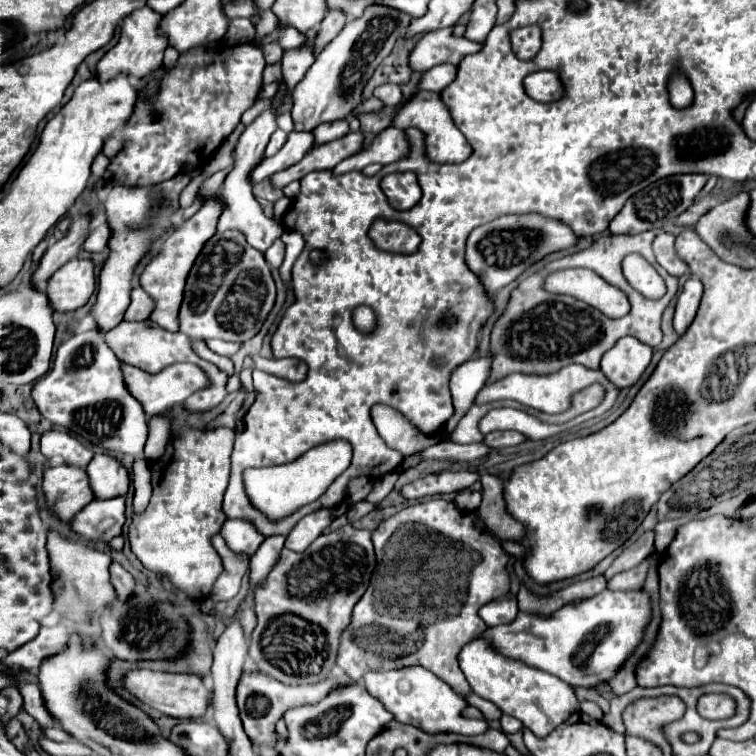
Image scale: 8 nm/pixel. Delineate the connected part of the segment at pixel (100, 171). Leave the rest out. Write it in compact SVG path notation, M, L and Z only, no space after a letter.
M100 153L94 159L94 163L92 164L92 174L94 177L94 183L104 176L106 173L107 167L109 166L110 160L104 154Z

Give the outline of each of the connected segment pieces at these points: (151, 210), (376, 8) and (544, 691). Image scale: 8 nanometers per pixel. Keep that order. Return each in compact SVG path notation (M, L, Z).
M176 175L168 181L146 185L146 187L128 187L118 185L112 187L104 195L104 207L106 207L106 223L110 225L110 255L100 271L100 283L98 283L98 301L94 305L94 317L98 327L102 331L110 331L124 319L124 311L130 305L130 291L134 289L134 277L138 267L150 259L152 251L160 249L160 245L166 241L166 237L176 229L174 219L178 219L180 213L180 193L190 183L188 175Z
M370 5L360 19L350 21L340 35L316 57L306 77L292 91L294 131L312 131L320 123L334 123L352 117L362 105L362 89L370 81L374 69L392 51L396 39L404 35L412 17L384 5Z
M476 637L466 643L458 653L460 669L464 671L472 691L492 701L502 713L520 719L536 737L546 737L566 717L580 710L574 689L546 671L534 669L518 659L500 655L488 639Z

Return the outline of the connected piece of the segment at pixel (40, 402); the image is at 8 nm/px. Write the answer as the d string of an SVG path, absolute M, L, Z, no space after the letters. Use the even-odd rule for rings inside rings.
M98 327L70 337L58 347L52 369L34 385L32 397L48 421L66 427L94 447L142 457L148 437L146 413L126 389L122 361L108 347Z

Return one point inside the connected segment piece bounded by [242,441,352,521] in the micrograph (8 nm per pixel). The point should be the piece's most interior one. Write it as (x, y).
(277, 492)

